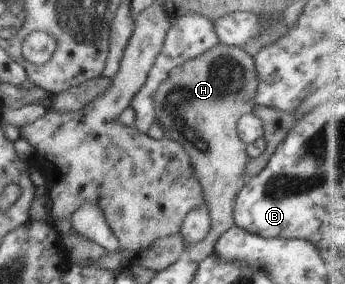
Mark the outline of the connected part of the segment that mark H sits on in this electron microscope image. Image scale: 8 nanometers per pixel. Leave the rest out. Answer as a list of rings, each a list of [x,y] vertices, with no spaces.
[[[215,45],[207,55],[199,55],[175,67],[153,97],[157,123],[164,128],[167,137],[177,141],[189,155],[209,209],[209,233],[195,247],[186,248],[185,256],[193,262],[199,263],[212,256],[217,239],[235,226],[234,200],[247,183],[245,167],[251,160],[236,128],[243,115],[253,112],[257,89],[254,57],[241,46]]]

